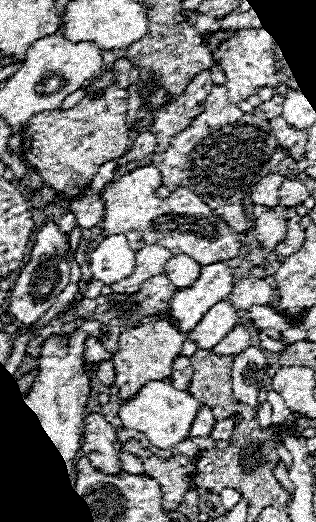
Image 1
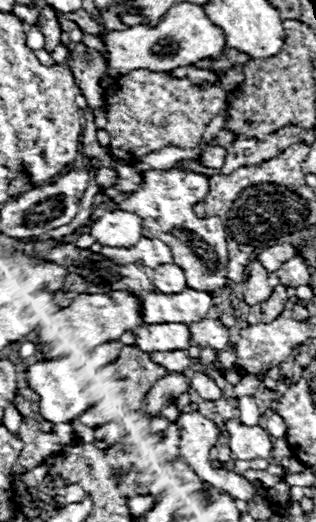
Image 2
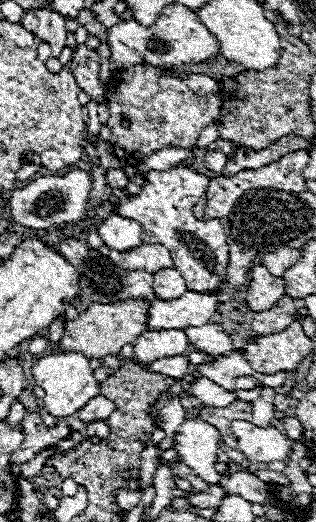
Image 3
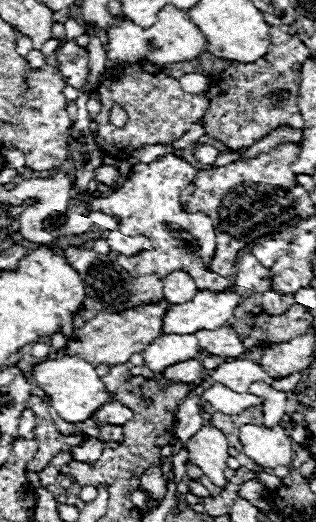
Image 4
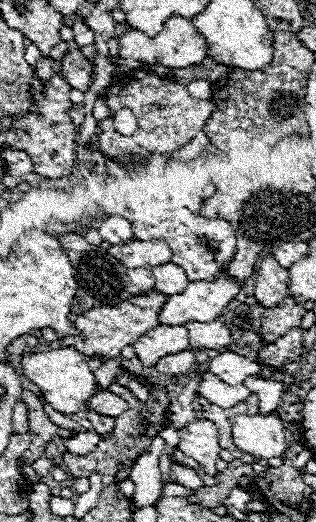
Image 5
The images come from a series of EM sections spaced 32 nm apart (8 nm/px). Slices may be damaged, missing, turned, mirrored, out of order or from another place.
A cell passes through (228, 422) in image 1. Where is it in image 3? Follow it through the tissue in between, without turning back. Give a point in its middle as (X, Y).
(101, 429)

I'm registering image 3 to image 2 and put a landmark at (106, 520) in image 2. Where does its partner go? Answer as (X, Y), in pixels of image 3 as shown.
(98, 518)

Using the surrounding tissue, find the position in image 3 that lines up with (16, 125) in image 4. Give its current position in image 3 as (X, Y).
(35, 126)

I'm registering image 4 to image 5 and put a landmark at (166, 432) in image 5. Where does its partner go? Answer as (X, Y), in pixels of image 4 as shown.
(173, 439)

